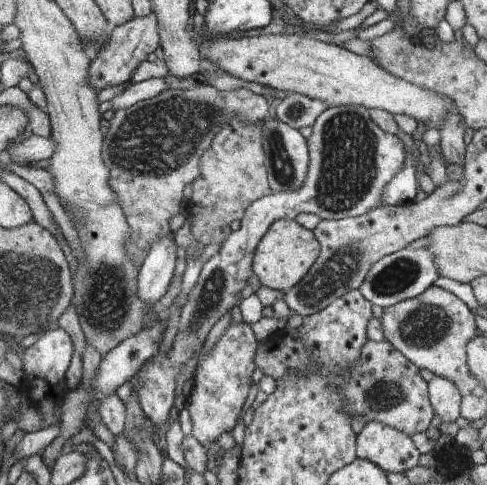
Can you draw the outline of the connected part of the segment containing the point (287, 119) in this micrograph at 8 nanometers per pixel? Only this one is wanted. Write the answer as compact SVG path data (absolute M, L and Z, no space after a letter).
M300 93L288 94L276 106L277 117L296 130L312 126L316 119L329 107L322 100L313 99Z

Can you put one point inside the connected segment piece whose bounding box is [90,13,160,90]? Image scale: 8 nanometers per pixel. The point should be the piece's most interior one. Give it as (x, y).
(128, 45)

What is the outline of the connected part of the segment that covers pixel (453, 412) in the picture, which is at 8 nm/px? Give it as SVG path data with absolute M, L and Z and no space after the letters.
M434 376L429 386L430 402L442 424L454 422L460 414L460 393L455 382L450 379Z

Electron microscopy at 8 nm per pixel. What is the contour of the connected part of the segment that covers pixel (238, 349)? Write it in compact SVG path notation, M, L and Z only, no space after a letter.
M248 323L232 324L198 363L193 376L194 386L186 400L186 410L192 419L192 435L202 444L204 450L209 450L220 434L231 432L234 428L252 384L256 356L254 350L256 338L253 327Z

